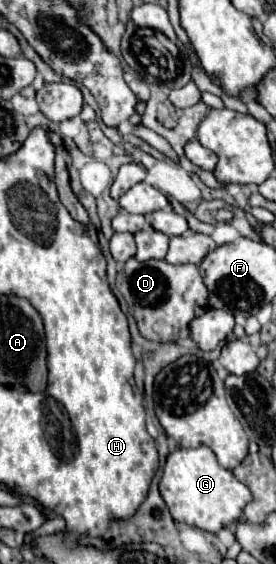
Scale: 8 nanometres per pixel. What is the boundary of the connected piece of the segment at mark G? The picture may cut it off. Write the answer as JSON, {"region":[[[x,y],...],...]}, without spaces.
{"region":[[[200,445],[196,449],[178,447],[166,459],[164,473],[160,479],[160,495],[166,501],[174,521],[200,527],[204,531],[216,533],[218,529],[230,525],[242,515],[244,505],[252,499],[250,489],[240,483],[232,471],[224,469],[210,447]]]}

